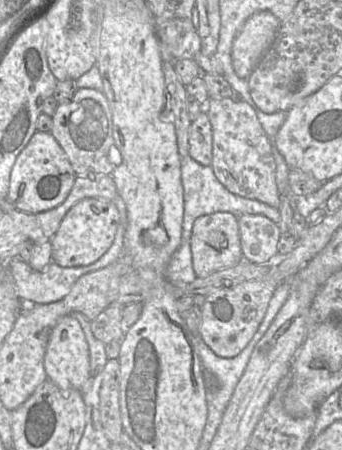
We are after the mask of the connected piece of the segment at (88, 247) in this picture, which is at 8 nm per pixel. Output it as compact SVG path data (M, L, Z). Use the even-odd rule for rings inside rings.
M84 198L74 204L64 216L50 240L52 262L61 267L88 266L100 259L113 244L120 214L113 200Z

